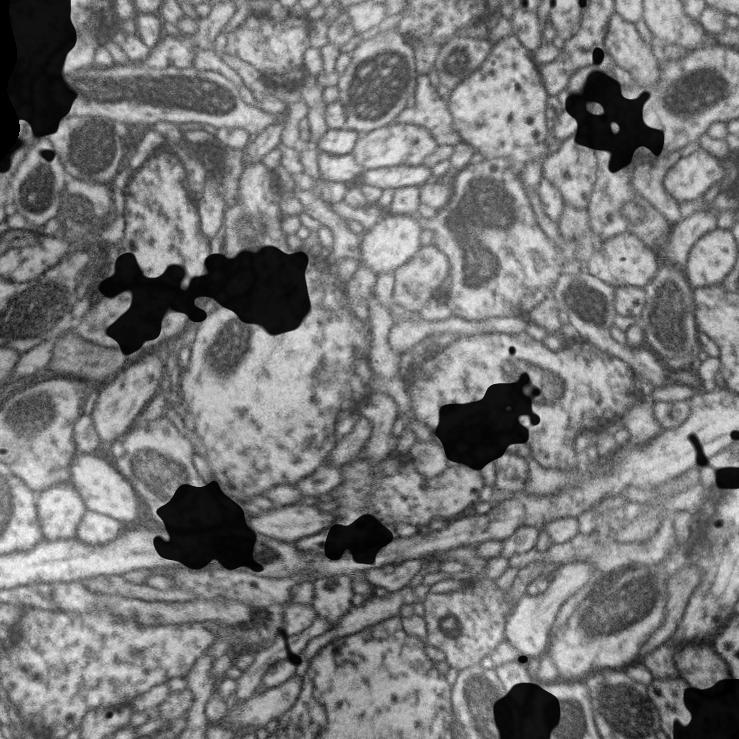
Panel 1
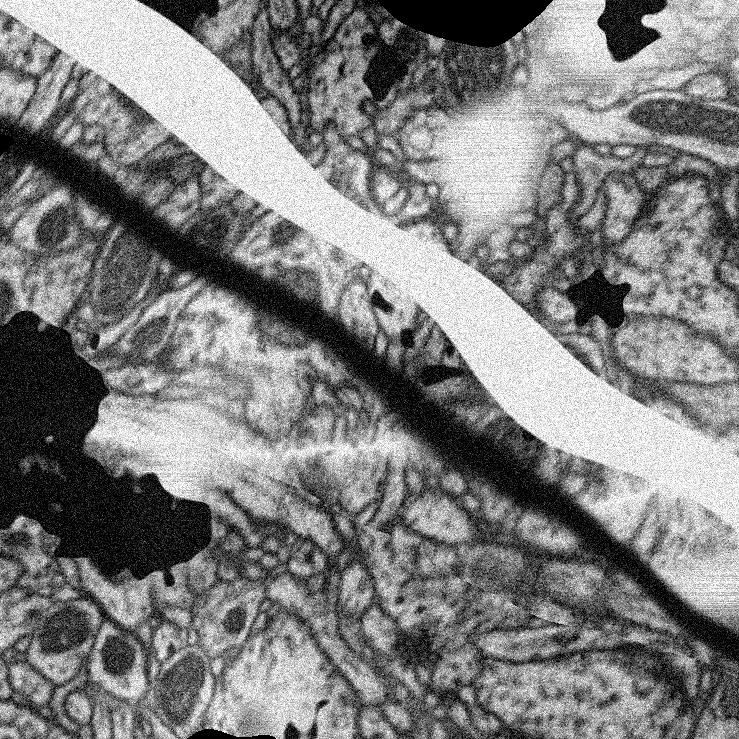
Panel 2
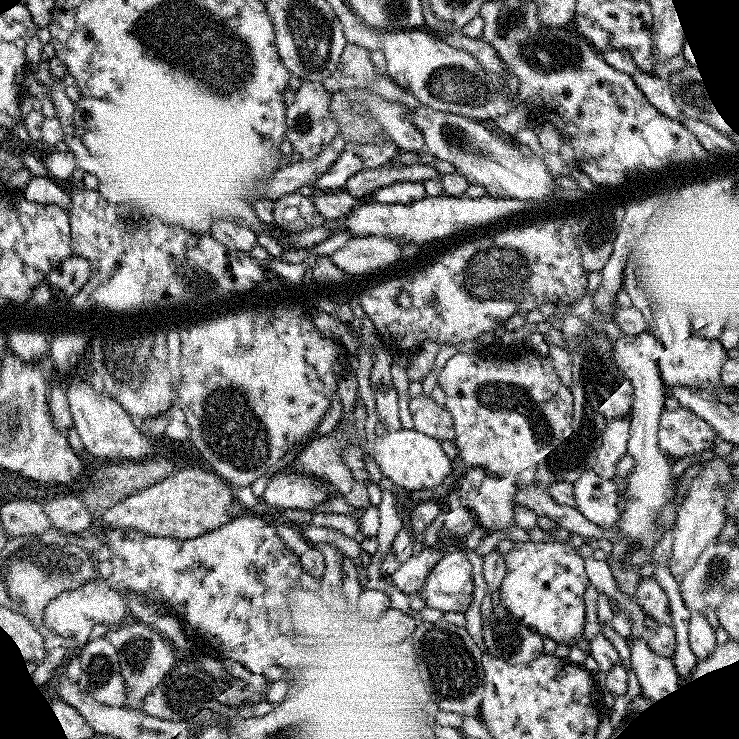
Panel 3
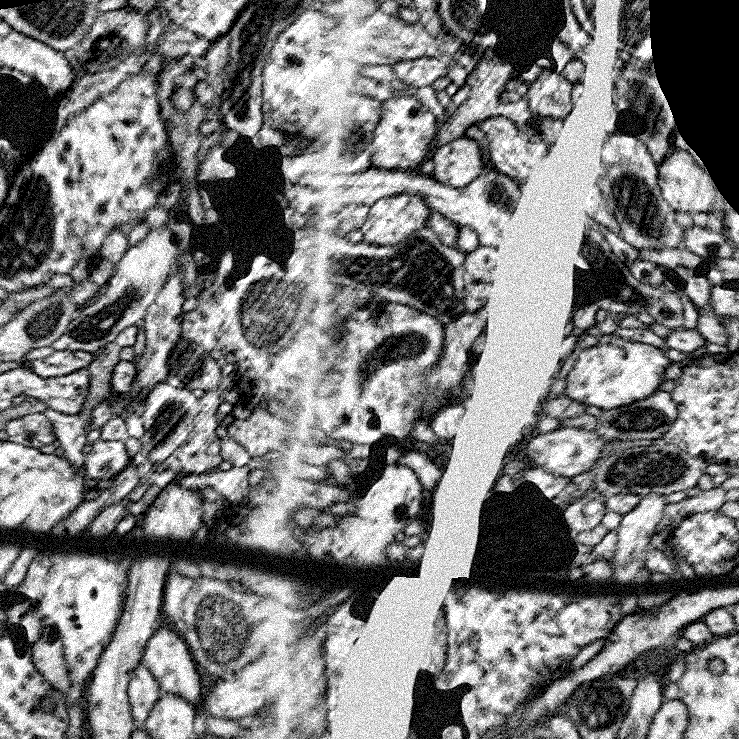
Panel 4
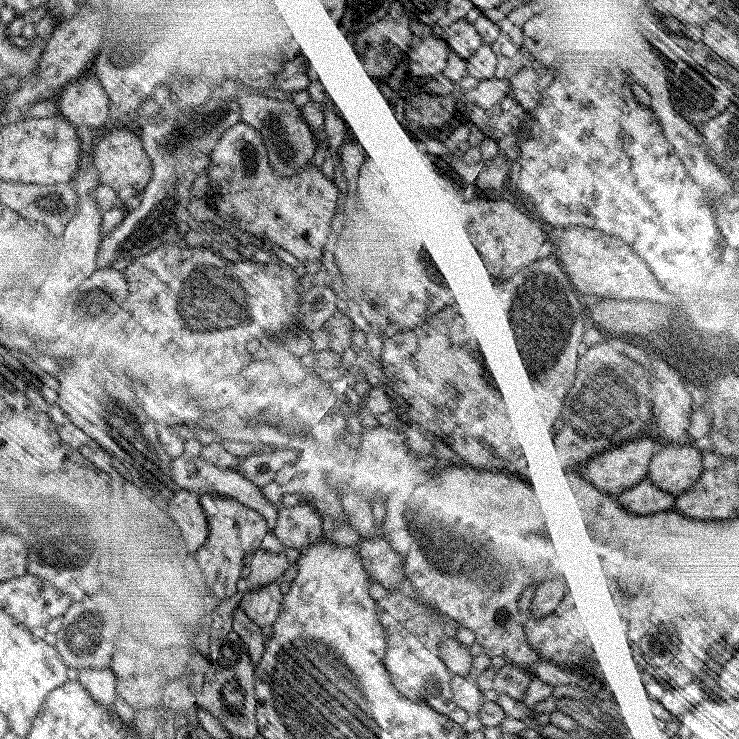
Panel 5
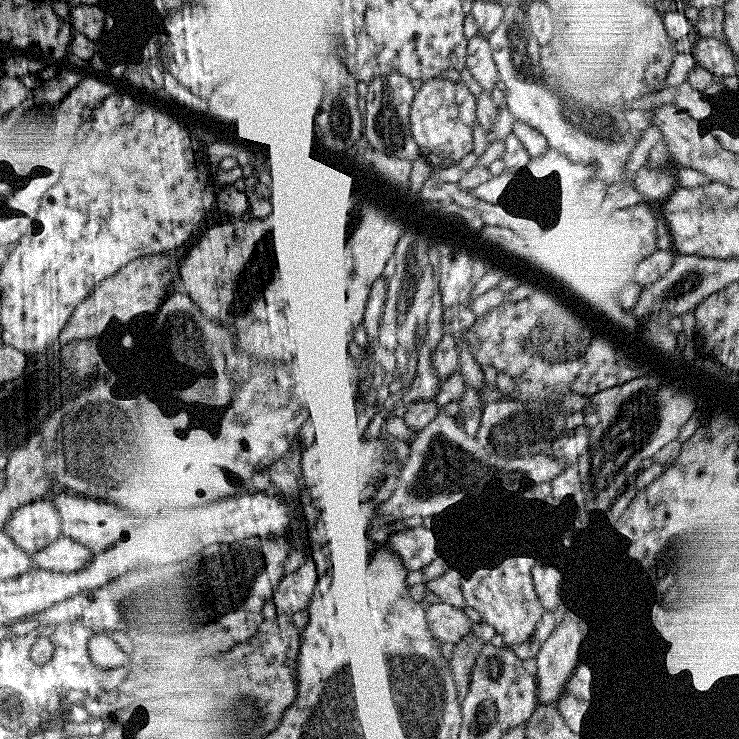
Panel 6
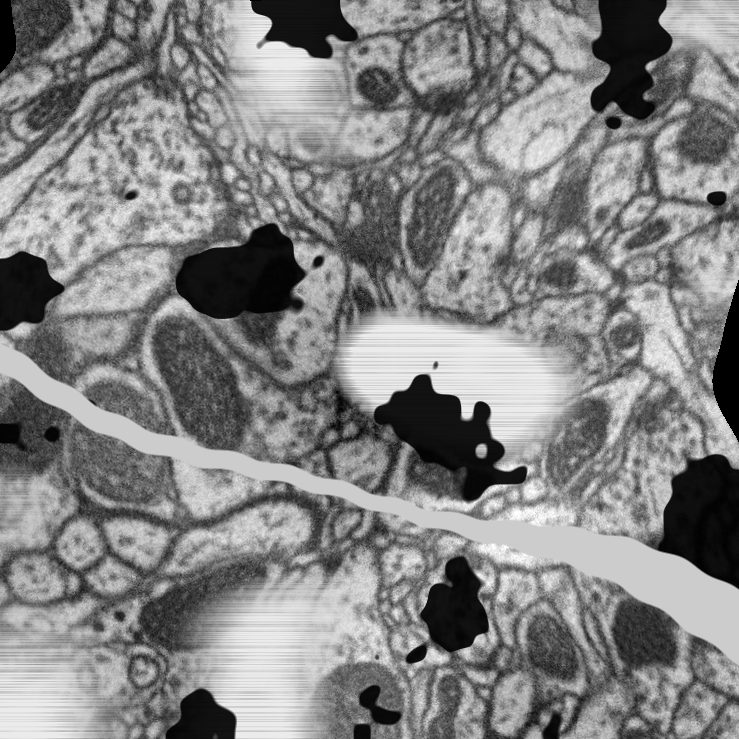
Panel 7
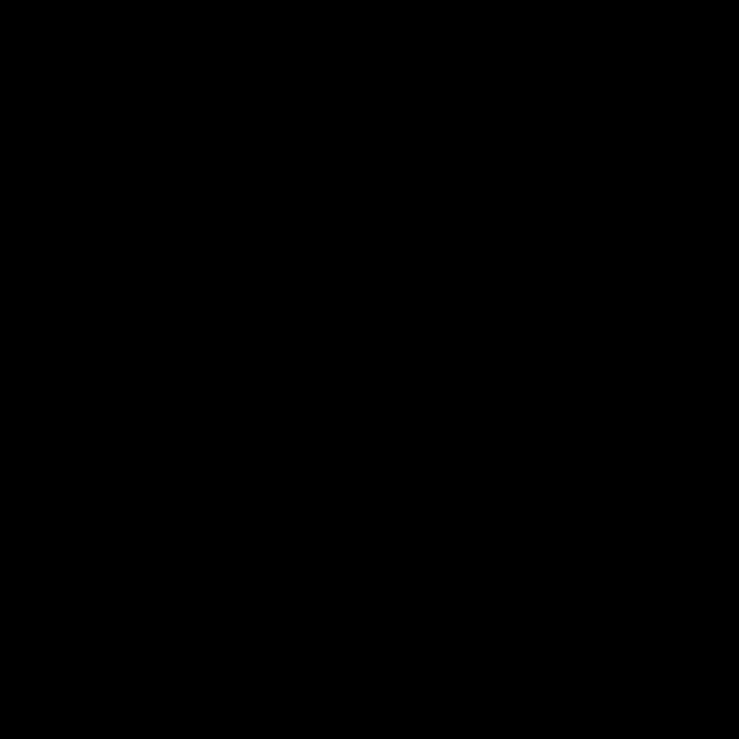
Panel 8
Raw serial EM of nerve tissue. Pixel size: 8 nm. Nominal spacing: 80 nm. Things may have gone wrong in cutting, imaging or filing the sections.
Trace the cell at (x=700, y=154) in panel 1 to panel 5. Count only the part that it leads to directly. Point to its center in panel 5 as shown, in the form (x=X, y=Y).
(x=85, y=103)

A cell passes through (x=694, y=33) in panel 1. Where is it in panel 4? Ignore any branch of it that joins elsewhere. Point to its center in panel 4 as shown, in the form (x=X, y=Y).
(x=684, y=183)

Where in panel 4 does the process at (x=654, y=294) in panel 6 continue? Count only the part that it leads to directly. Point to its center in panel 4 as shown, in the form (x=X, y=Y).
(x=353, y=131)

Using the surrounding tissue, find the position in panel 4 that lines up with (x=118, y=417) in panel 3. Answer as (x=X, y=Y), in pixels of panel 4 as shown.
(x=257, y=661)

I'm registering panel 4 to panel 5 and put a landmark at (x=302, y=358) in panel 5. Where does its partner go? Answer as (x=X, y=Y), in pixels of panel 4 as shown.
(x=227, y=401)

